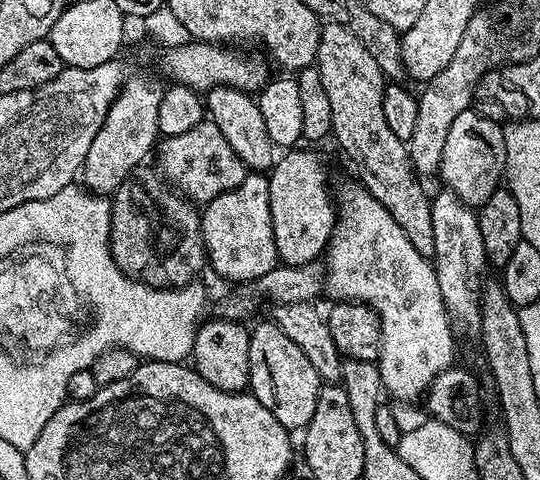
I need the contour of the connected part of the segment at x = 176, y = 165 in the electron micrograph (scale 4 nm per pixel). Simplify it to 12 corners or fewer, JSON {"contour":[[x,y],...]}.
{"contour":[[209,120],[162,138],[156,166],[195,204],[236,188],[246,165]]}

